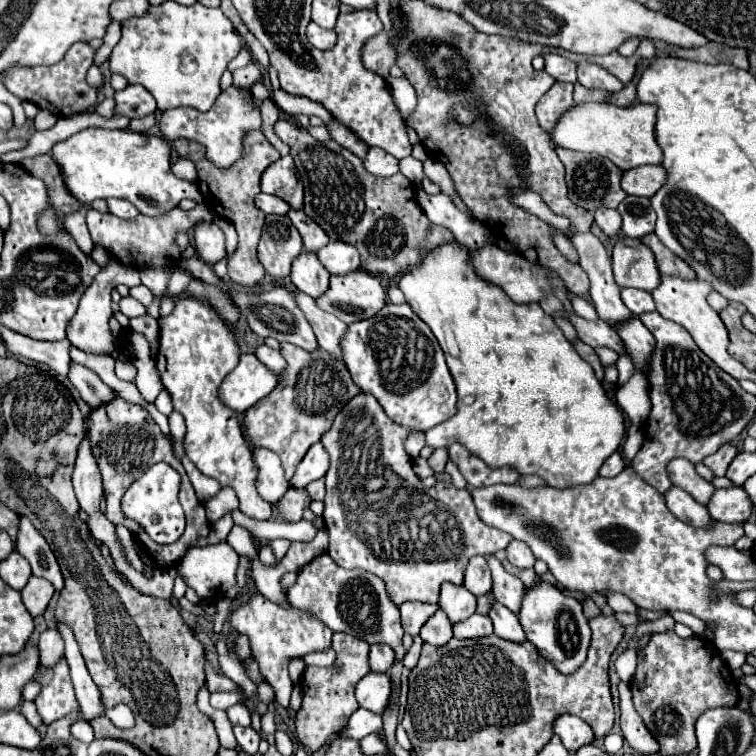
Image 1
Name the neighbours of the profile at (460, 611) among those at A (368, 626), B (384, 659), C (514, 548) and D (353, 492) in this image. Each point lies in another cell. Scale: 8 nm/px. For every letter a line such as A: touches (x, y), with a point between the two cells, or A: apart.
A: apart
B: apart
C: apart
D: touches (445, 582)

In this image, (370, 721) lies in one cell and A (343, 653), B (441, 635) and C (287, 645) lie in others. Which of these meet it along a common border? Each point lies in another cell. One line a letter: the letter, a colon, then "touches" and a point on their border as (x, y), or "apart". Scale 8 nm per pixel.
A: touches (351, 714)
B: apart
C: apart

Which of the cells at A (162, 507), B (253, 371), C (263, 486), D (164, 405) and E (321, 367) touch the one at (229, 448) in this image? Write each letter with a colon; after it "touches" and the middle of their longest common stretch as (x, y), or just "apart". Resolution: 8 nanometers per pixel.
A: apart
B: touches (220, 385)
C: touches (256, 477)
D: touches (170, 398)
E: touches (243, 431)

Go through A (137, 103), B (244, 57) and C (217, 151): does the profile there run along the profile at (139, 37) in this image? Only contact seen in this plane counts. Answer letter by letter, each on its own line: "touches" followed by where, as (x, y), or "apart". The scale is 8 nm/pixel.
A: touches (146, 90)
B: touches (234, 57)
C: touches (193, 106)

